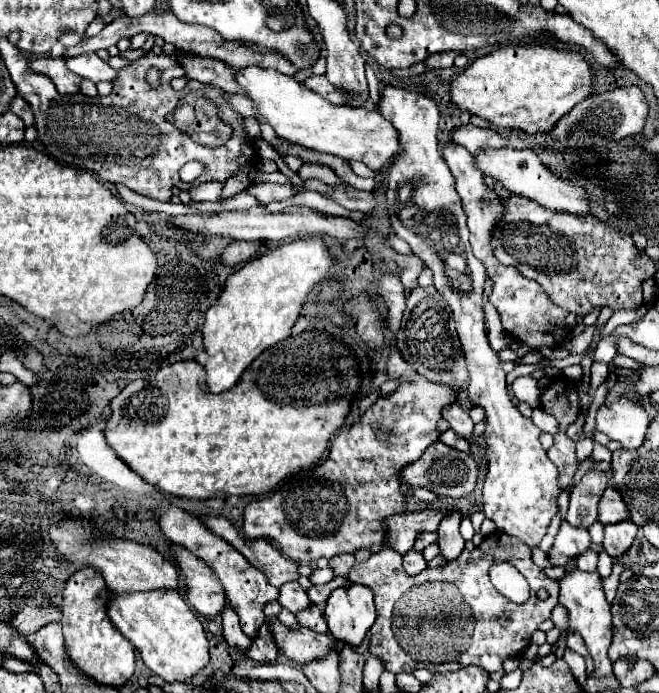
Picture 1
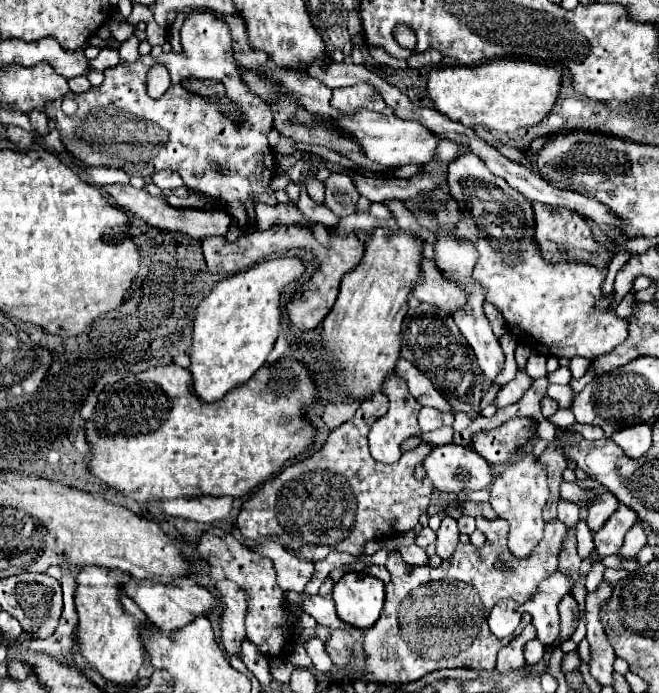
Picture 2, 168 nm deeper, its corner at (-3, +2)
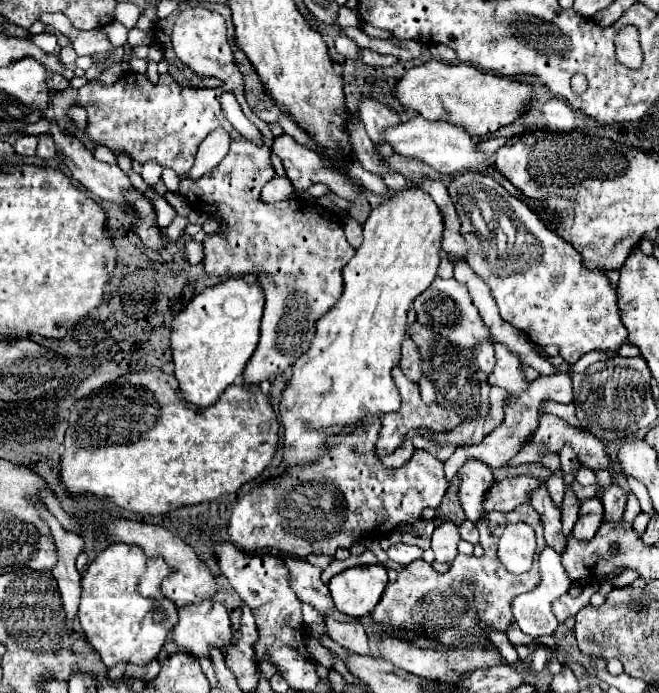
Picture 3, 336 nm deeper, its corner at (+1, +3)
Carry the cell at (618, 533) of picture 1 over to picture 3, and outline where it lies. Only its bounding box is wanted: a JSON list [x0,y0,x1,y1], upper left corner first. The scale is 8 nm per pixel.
[600,484,626,522]

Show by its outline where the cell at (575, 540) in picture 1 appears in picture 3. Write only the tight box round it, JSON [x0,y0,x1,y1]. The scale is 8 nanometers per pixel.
[548,474,564,508]

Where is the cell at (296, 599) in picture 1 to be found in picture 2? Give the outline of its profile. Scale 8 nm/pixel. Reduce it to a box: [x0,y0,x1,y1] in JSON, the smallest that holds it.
[304,595,352,629]

